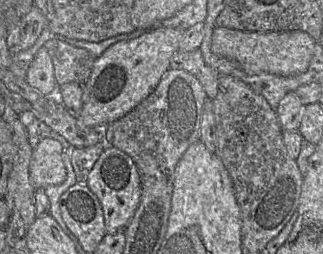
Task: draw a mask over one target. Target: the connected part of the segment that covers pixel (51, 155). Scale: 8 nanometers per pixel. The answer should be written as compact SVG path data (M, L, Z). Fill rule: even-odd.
M44 138L32 152L30 178L35 189L61 184L67 176L64 148L53 138Z

